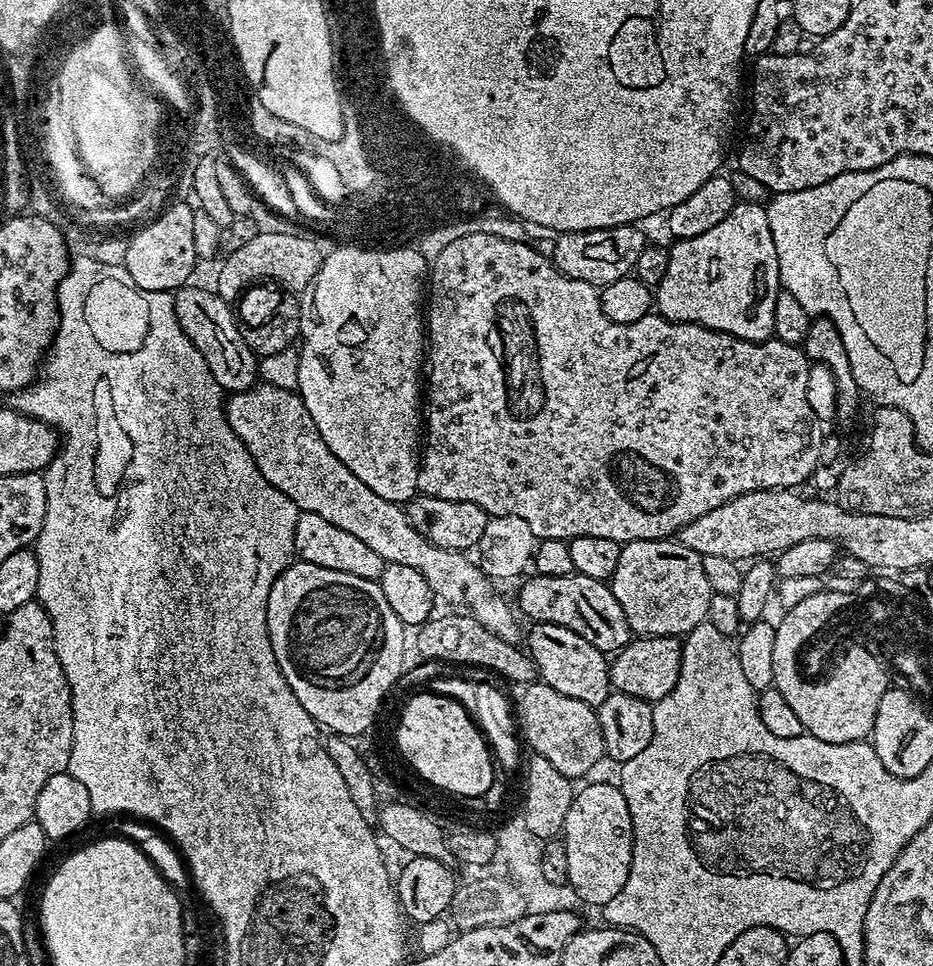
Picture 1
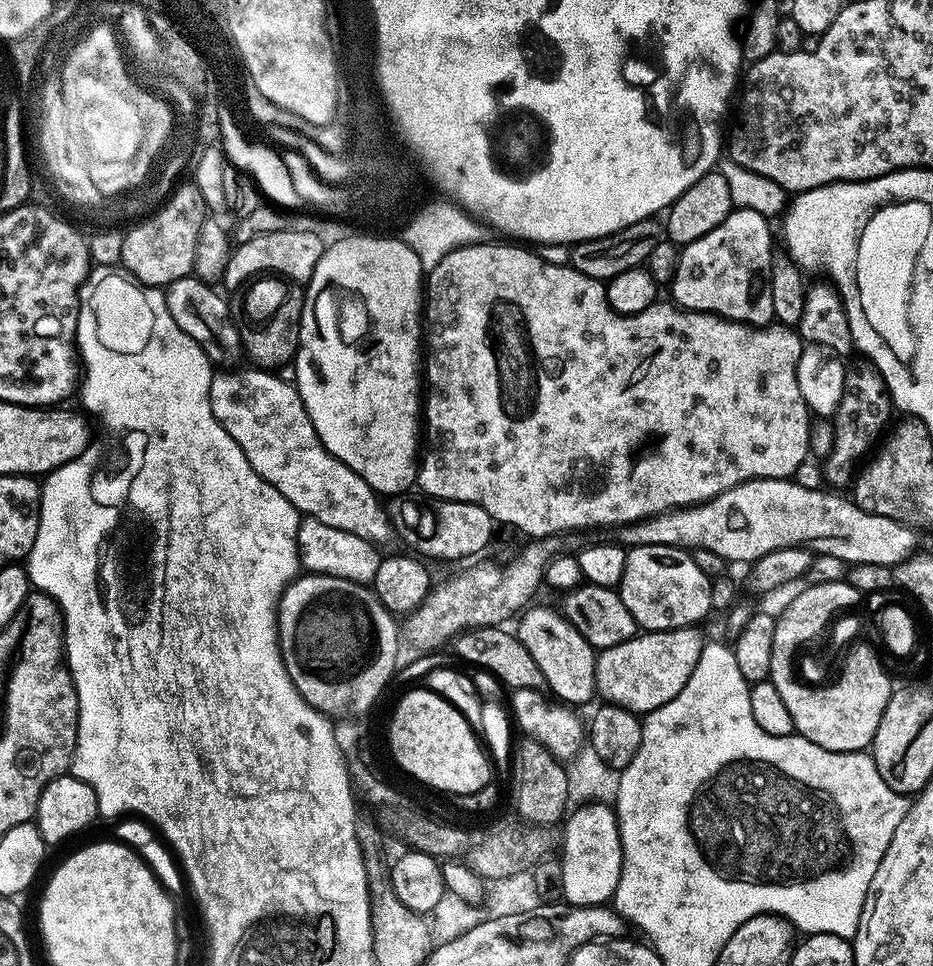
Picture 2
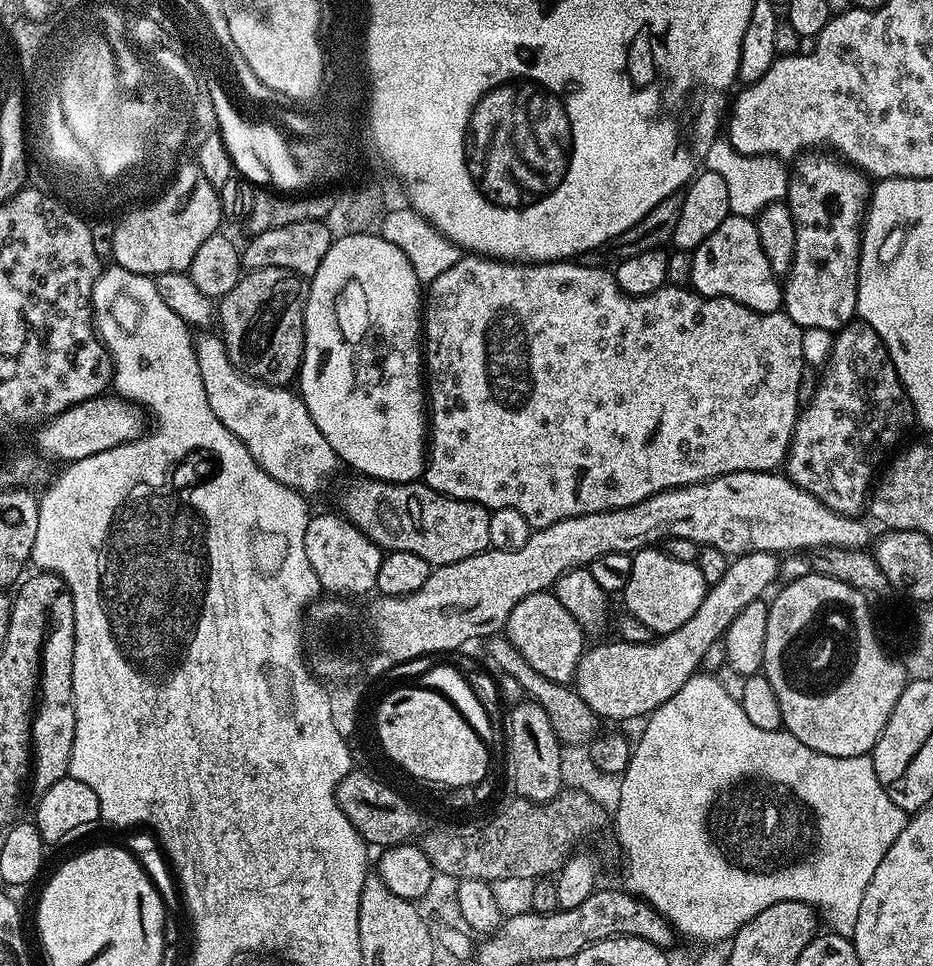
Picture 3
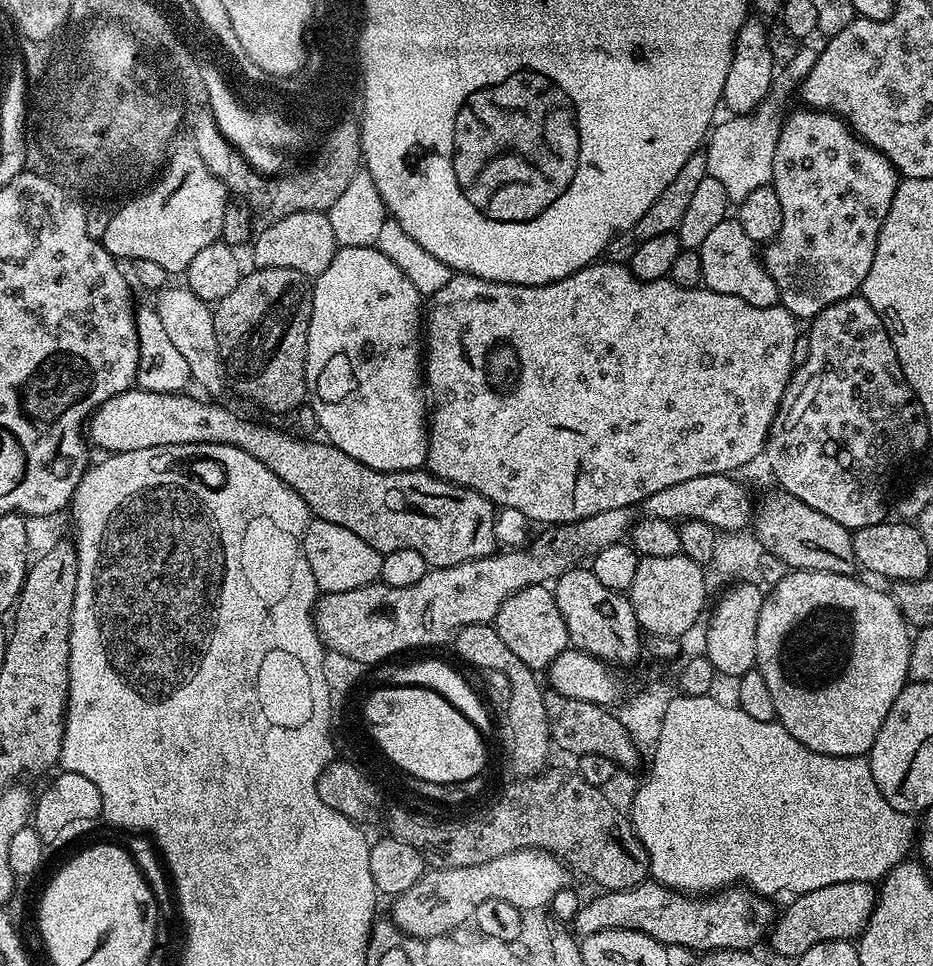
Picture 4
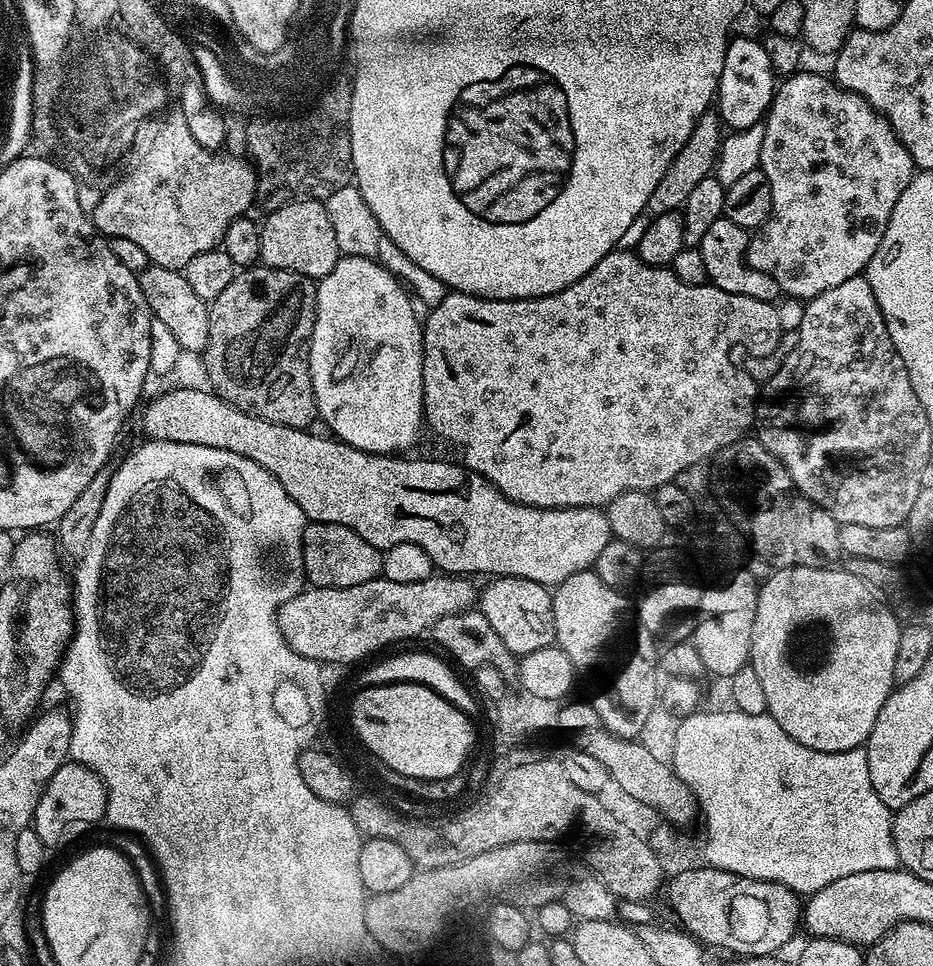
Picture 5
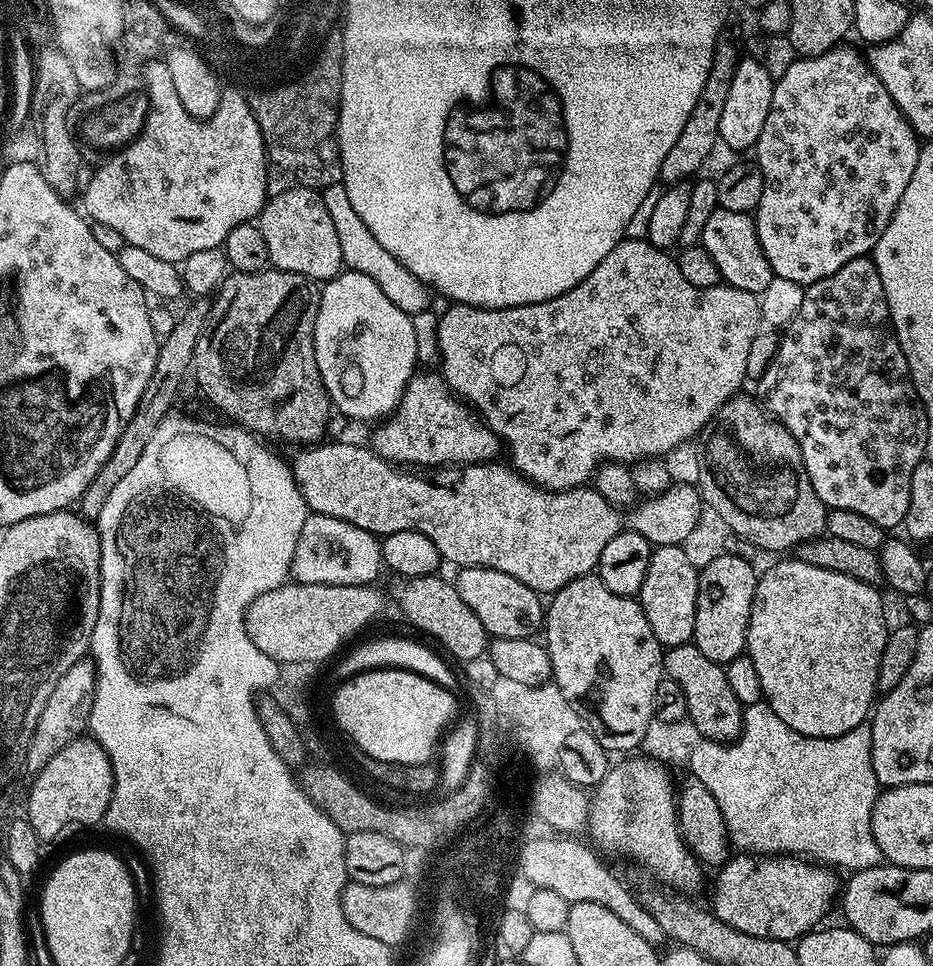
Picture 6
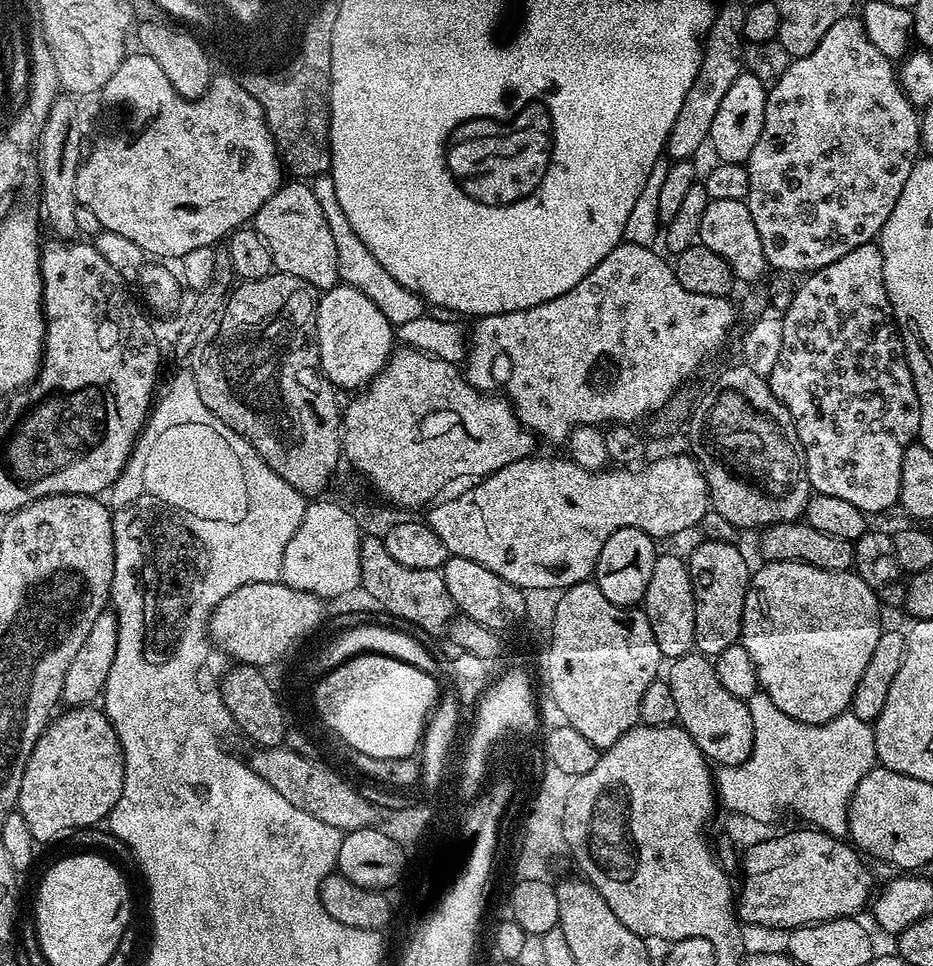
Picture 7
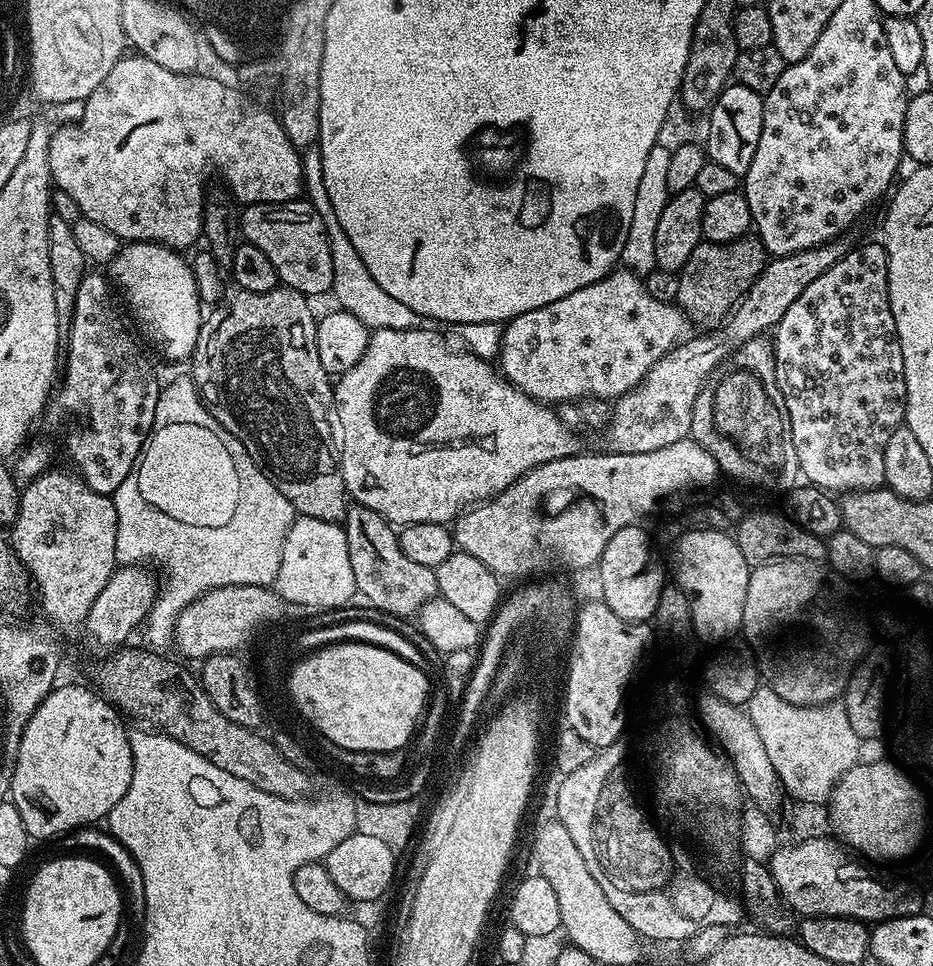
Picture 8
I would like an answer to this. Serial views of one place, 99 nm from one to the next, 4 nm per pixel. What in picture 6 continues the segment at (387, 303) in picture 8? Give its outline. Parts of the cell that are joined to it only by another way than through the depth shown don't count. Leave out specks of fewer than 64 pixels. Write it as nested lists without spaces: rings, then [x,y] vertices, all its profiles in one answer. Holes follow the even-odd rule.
[[[342,182],[330,185],[329,188],[323,189],[322,199],[326,210],[330,210],[334,230],[338,230],[344,268],[358,274],[366,274],[366,278],[374,278],[374,282],[382,286],[382,294],[386,294],[386,298],[390,298],[390,302],[394,302],[394,306],[398,306],[398,310],[402,310],[407,316],[412,317],[420,311],[428,310],[434,297],[428,285],[414,278],[414,274],[410,274],[410,270],[406,270],[406,266],[402,266],[402,262],[398,262],[398,258],[394,258],[390,250],[383,248],[378,238],[374,238],[374,234],[370,234],[366,222],[358,218],[358,213],[350,203],[350,198],[346,195],[346,186]]]

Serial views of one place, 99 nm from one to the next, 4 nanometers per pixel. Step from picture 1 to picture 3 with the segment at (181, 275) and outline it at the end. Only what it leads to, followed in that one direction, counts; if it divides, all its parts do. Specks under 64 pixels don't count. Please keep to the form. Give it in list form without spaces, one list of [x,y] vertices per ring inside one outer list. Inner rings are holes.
[[[195,162],[183,164],[175,169],[170,183],[155,199],[133,207],[133,212],[115,225],[110,255],[115,267],[153,278],[171,272],[187,273],[194,254],[198,254],[198,246],[221,227],[218,189],[206,182],[206,174]]]

